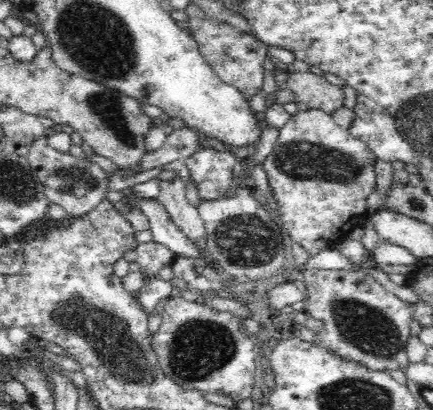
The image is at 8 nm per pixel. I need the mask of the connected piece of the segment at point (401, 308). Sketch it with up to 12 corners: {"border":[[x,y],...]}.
{"border":[[364,269],[302,270],[314,342],[407,371],[414,306]]}

